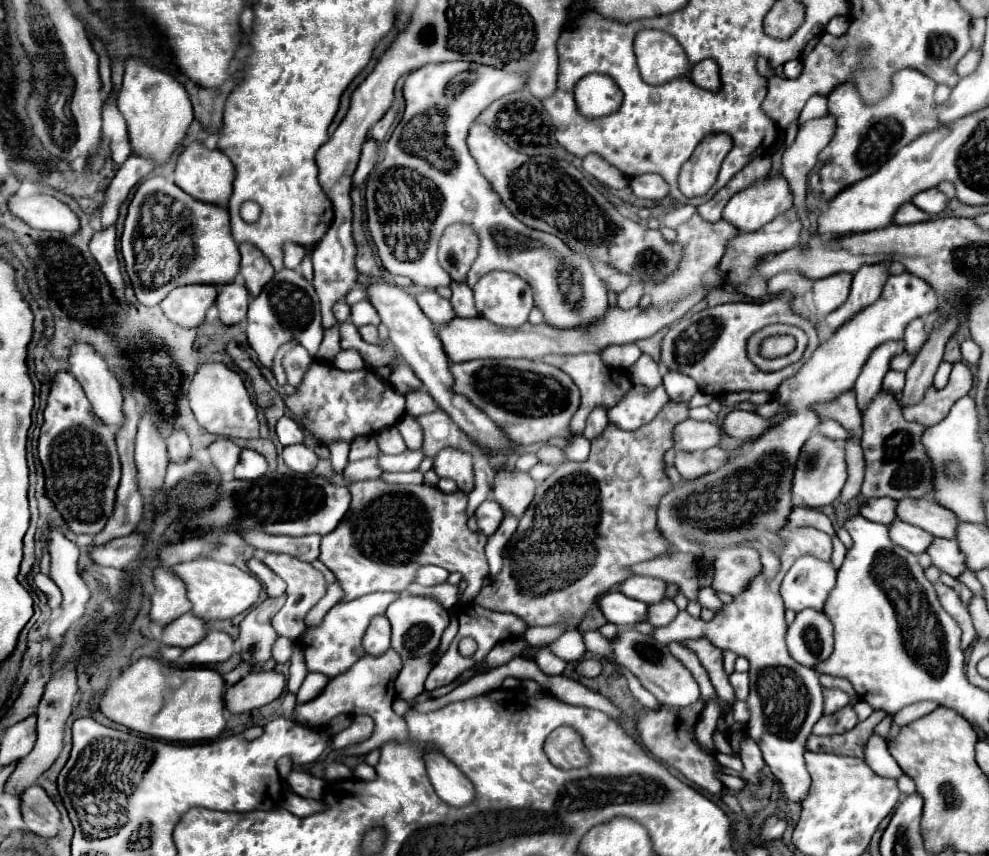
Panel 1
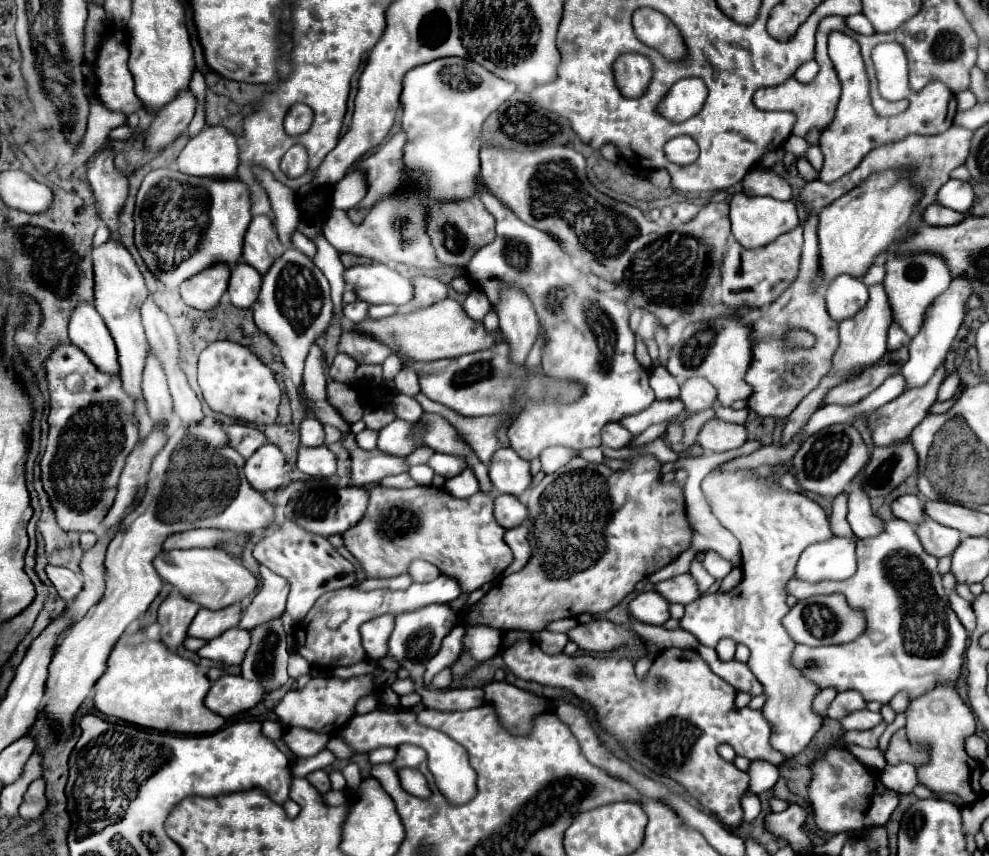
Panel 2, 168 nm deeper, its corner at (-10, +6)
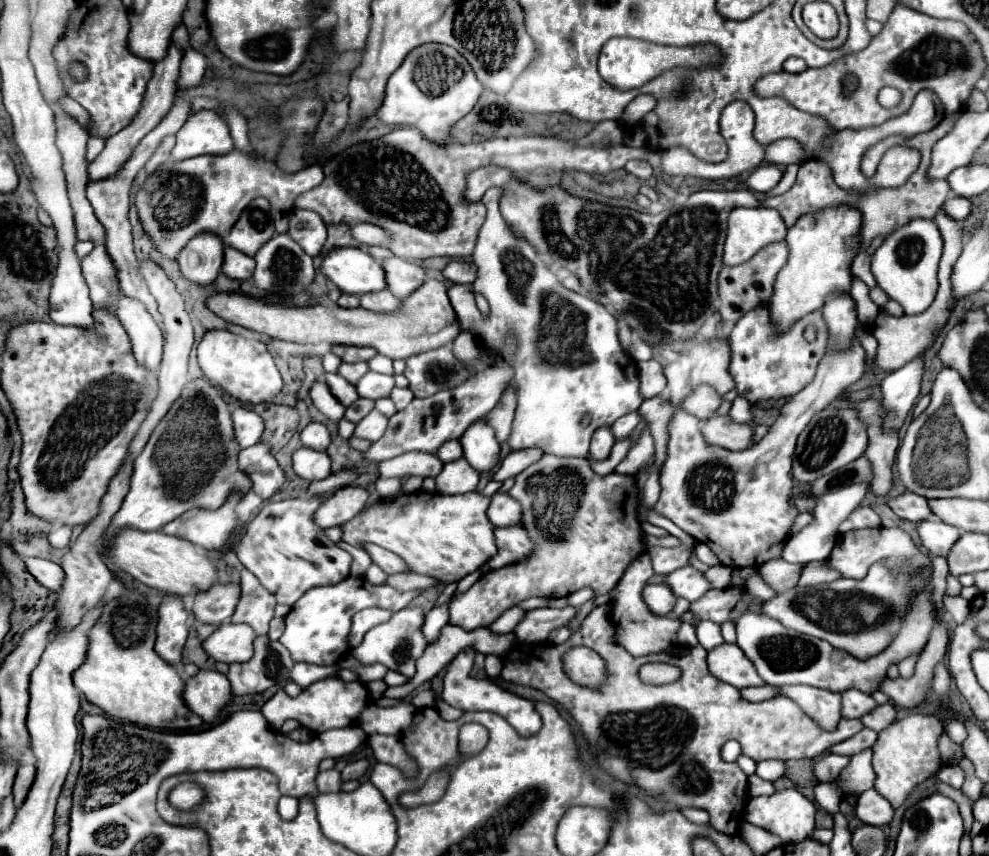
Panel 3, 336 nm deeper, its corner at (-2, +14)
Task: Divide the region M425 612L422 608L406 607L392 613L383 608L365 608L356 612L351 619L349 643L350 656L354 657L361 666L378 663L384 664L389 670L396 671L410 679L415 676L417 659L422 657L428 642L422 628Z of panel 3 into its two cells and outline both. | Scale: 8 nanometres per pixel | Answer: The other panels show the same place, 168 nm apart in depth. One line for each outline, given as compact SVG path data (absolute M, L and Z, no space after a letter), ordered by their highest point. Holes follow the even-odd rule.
M406 607L394 612L389 620L370 629L358 647L351 649L350 656L354 657L361 666L378 663L384 664L389 670L396 671L410 679L415 676L417 659L422 657L428 642L422 628L425 612L422 608Z
M365 608L364 610L356 612L353 619L351 619L351 627L349 633L349 643L351 649L358 647L364 639L364 635L382 624L392 617L392 611L383 608Z

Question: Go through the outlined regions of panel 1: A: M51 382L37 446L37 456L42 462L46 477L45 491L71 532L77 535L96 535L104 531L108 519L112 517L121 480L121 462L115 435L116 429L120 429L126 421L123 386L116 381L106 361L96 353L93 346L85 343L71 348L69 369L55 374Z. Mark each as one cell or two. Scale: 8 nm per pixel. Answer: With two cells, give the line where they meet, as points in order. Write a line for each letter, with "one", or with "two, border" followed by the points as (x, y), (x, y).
A: two, border (68, 369), (81, 385), (92, 412), (103, 423), (116, 428)

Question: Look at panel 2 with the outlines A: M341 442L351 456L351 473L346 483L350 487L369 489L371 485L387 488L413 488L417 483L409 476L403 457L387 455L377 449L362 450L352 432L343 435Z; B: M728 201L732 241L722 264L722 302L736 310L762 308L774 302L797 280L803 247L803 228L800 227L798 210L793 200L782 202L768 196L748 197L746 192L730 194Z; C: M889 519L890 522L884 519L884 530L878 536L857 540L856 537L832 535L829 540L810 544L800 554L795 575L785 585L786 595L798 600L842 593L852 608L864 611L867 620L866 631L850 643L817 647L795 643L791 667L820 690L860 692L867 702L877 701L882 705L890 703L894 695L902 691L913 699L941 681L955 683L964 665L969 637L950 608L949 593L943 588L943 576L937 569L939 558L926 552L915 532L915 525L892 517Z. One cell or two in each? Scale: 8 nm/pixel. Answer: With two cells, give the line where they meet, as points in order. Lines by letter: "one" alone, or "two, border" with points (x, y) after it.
A: two, border (407, 473), (401, 471), (387, 475), (379, 484)
B: two, border (799, 225), (782, 233), (776, 239), (761, 247), (747, 248), (732, 240)
C: two, border (857, 540), (854, 549), (856, 566), (852, 575), (818, 581), (795, 575)

